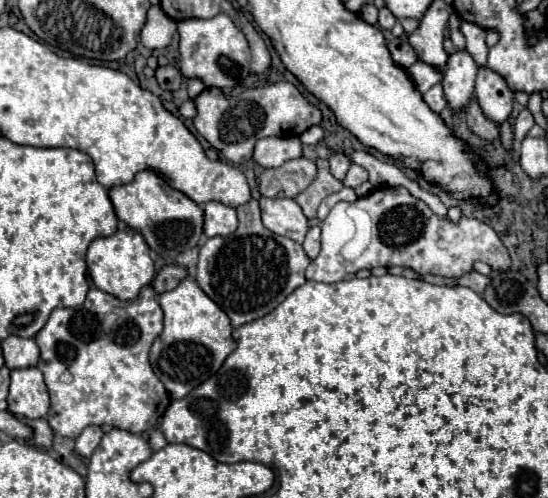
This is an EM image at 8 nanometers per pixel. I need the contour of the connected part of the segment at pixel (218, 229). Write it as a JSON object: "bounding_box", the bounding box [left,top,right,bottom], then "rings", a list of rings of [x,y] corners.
{"bounding_box":[204,201,238,237],"rings":[[[210,201],[204,205],[204,233],[206,237],[230,235],[238,227],[236,209],[218,201]]]}

